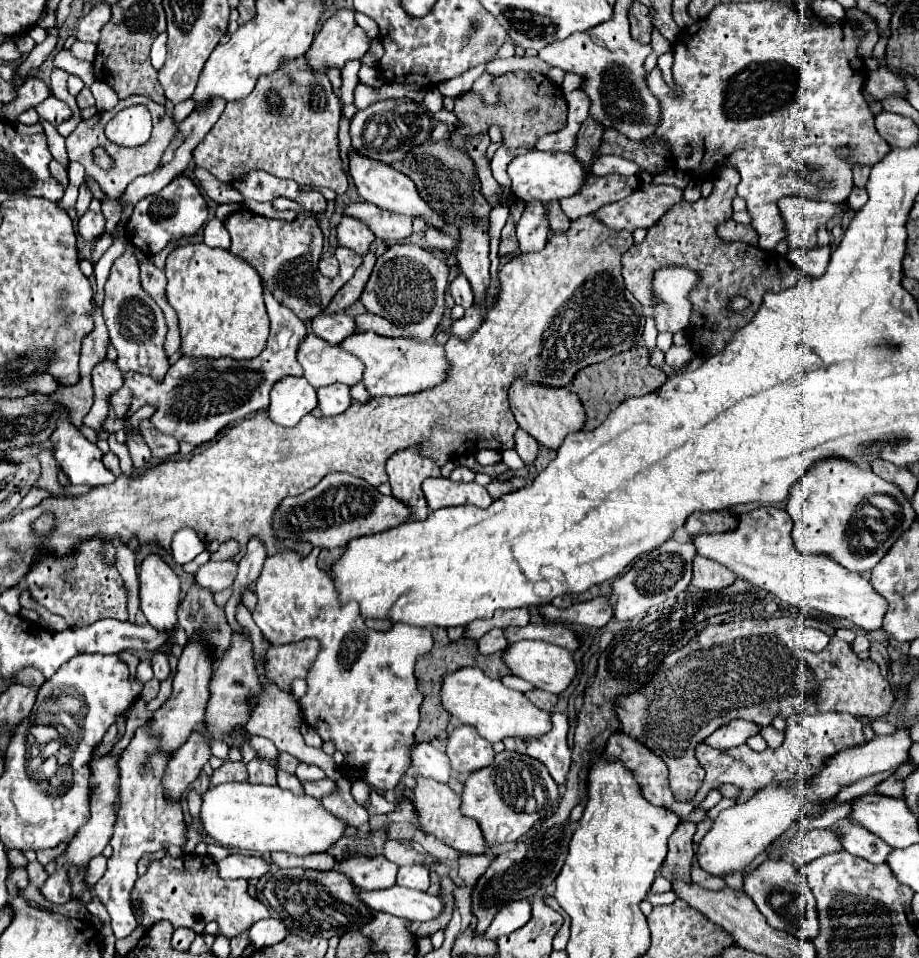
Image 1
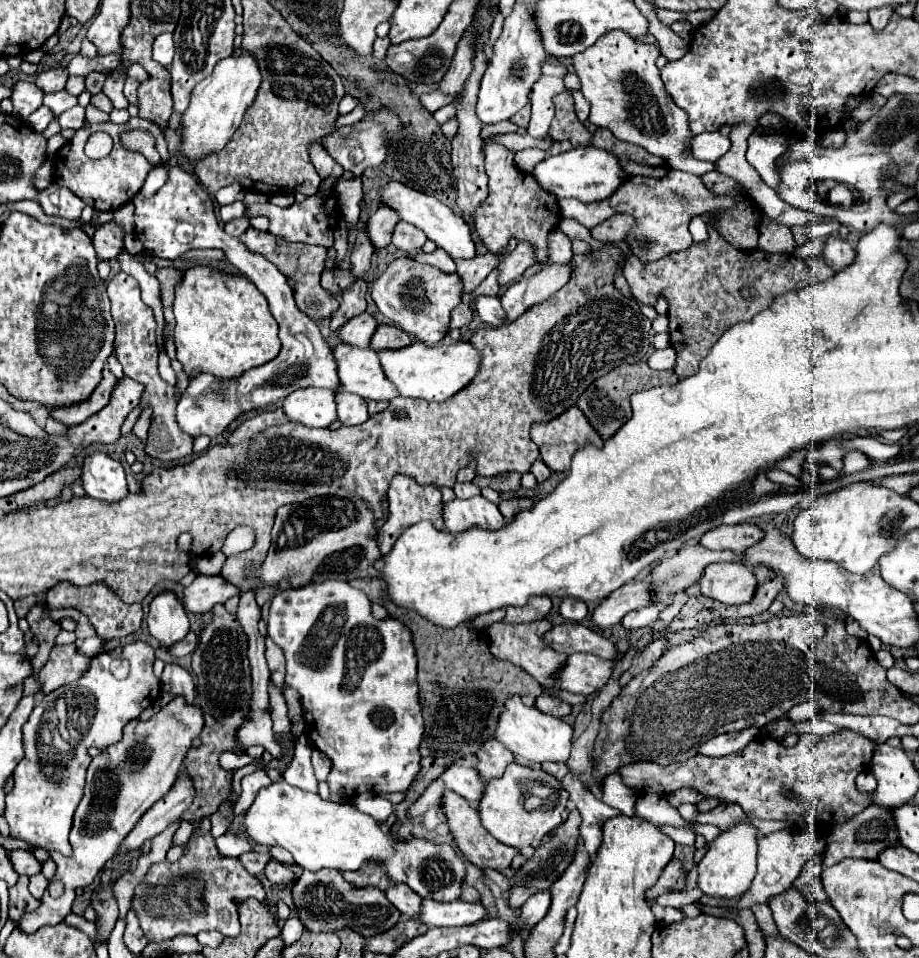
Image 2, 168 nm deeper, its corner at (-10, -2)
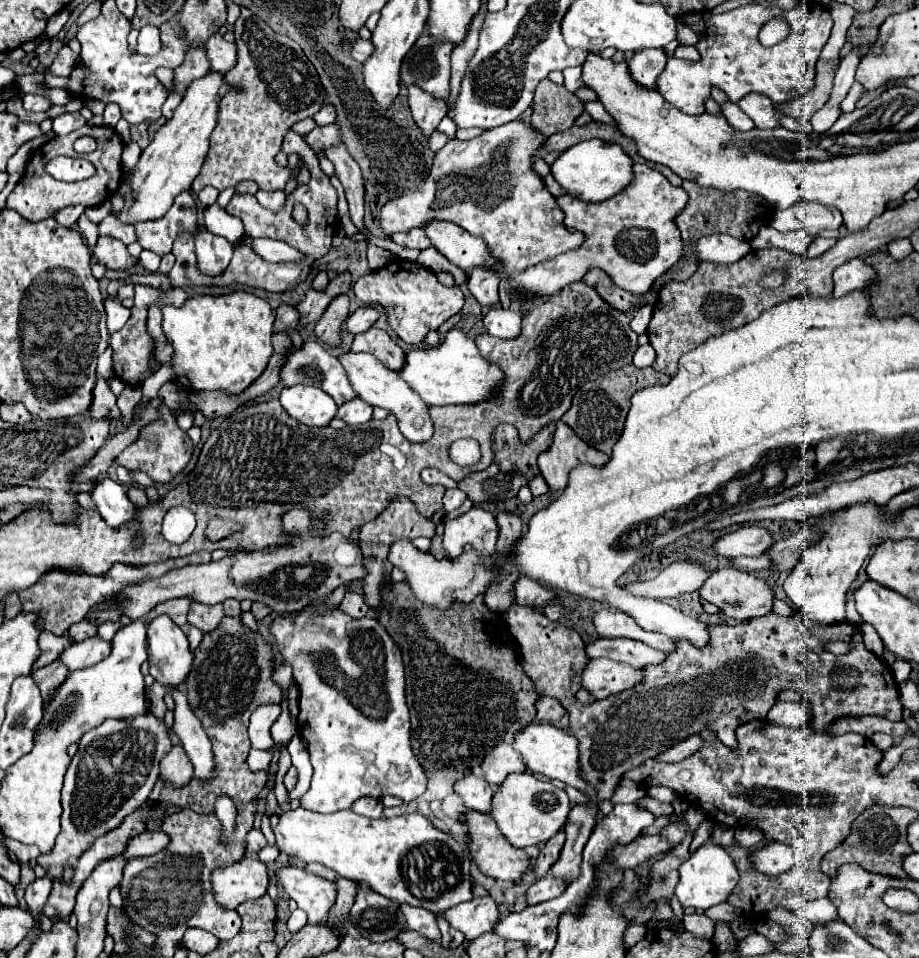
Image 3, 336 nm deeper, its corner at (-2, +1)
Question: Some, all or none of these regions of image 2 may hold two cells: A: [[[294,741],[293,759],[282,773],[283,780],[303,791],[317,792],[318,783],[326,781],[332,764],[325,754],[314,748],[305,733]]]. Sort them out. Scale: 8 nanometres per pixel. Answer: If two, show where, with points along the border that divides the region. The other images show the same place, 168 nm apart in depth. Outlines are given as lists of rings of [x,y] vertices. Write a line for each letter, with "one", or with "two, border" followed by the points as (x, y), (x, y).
A: two, border (314, 748), (311, 752), (311, 765), (314, 777), (318, 782)

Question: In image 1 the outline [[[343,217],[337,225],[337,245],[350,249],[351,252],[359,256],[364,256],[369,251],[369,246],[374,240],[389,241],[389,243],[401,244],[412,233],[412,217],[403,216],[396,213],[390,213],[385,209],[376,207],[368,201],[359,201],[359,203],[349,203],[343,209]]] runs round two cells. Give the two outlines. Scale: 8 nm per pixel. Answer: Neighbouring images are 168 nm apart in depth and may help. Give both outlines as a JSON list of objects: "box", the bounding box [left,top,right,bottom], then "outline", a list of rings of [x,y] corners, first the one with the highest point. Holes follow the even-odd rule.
[{"box":[342,201,412,244],"outline":[[[368,201],[349,203],[343,209],[342,215],[362,221],[362,224],[367,225],[367,228],[373,232],[375,238],[383,242],[401,244],[412,233],[412,217],[390,213]]]},{"box":[336,216,376,256],"outline":[[[343,216],[336,228],[337,245],[359,256],[367,254],[369,246],[376,239],[367,225],[353,218]]]}]

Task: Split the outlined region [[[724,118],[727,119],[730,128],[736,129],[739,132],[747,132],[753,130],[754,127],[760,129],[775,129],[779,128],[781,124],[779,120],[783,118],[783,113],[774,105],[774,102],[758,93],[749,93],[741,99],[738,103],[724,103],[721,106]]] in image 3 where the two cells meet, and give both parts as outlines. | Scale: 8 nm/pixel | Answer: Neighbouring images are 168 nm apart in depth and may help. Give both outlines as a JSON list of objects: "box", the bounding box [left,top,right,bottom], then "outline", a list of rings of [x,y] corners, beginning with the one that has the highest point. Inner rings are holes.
[{"box":[738,93,783,129],"outline":[[[749,93],[738,102],[739,108],[760,129],[775,129],[781,124],[783,113],[774,105],[774,102],[758,93]]]},{"box":[721,103,755,132],"outline":[[[724,103],[721,106],[724,118],[727,119],[730,128],[736,129],[739,132],[747,132],[753,130],[755,124],[742,112],[738,103]]]}]

